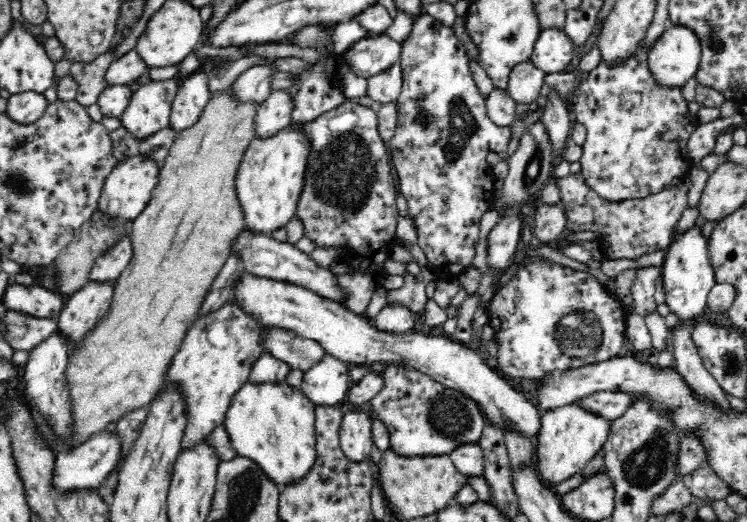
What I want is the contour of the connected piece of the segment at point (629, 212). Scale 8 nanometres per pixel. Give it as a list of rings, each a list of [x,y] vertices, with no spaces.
[[[581,171],[552,179],[560,190],[561,203],[566,207],[568,230],[596,232],[605,258],[612,260],[636,260],[657,250],[666,251],[674,240],[683,210],[688,206],[687,192],[691,183],[689,177],[685,176],[680,184],[646,198],[613,201],[596,194],[586,183]]]

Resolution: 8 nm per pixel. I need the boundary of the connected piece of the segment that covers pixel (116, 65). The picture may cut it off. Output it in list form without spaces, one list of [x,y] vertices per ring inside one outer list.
[[[135,45],[132,50],[128,50],[126,54],[110,64],[107,70],[109,86],[114,86],[114,84],[134,85],[142,81],[143,77],[146,79],[149,76],[149,69],[148,63],[142,59]]]

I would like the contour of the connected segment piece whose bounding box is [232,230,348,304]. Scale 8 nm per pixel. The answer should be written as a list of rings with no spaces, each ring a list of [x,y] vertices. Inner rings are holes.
[[[246,230],[238,236],[232,251],[238,251],[238,255],[242,255],[240,259],[244,261],[247,272],[256,277],[288,281],[310,289],[322,298],[328,298],[341,304],[348,302],[348,293],[340,285],[338,277],[331,271],[331,268],[316,263],[310,254],[296,248],[294,243],[280,242],[270,234],[255,234]]]

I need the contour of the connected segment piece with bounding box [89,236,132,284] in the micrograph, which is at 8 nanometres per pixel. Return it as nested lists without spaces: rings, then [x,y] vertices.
[[[124,236],[124,240],[120,240],[108,254],[95,260],[89,272],[89,282],[114,282],[128,266],[131,256],[129,237]]]

